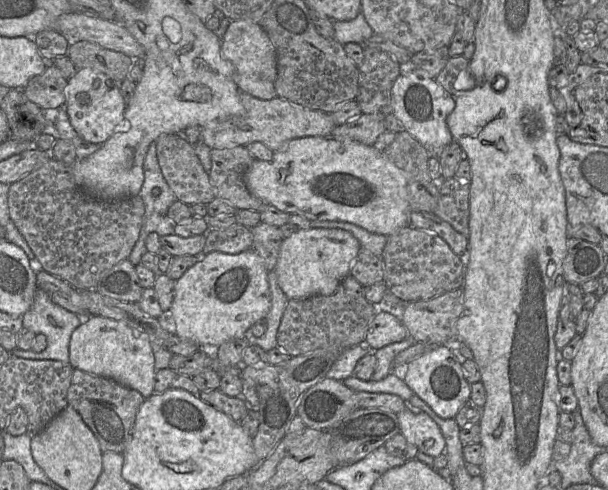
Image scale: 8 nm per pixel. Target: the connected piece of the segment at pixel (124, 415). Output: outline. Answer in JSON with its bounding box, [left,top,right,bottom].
[67,369,144,452]

